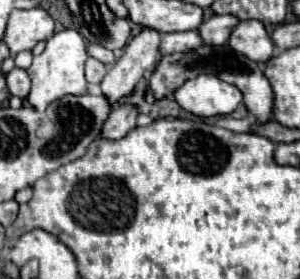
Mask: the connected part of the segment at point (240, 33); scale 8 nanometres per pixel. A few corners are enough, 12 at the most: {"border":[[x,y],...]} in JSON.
{"border":[[239,22],[229,46],[253,62],[267,62],[275,52],[267,26]]}

